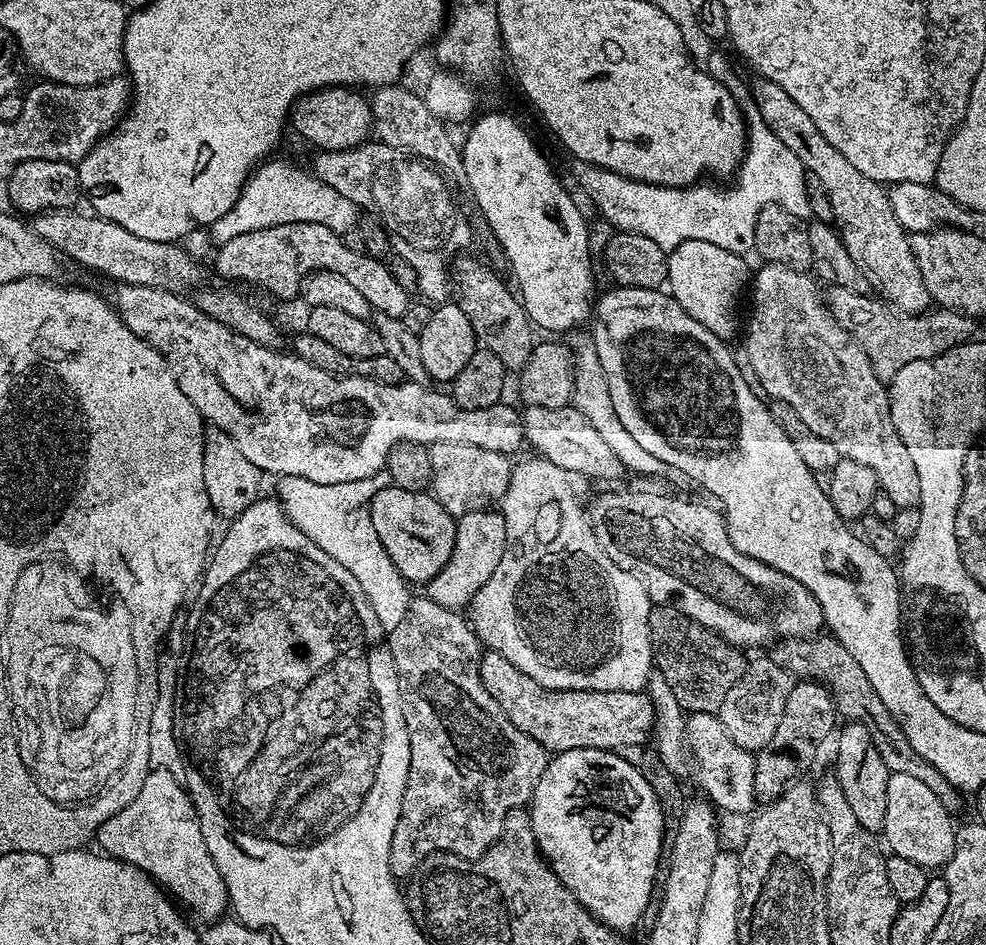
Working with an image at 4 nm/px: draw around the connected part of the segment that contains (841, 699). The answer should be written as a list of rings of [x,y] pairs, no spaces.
[[[817,634],[807,636],[804,640],[777,640],[767,649],[766,656],[778,666],[785,668],[793,678],[816,680],[819,684],[825,684],[836,704],[837,713],[845,721],[861,724],[866,726],[866,730],[870,730],[870,738],[878,754],[882,754],[882,762],[886,762],[889,773],[910,774],[926,782],[926,786],[934,790],[934,794],[945,808],[955,809],[955,804],[962,799],[961,793],[953,784],[946,782],[946,778],[942,778],[942,774],[938,774],[938,770],[934,770],[934,766],[930,766],[930,762],[926,762],[926,758],[922,758],[922,754],[918,754],[914,746],[910,746],[910,742],[906,742],[906,734],[902,734],[898,722],[894,722],[890,710],[886,710],[874,686],[870,686],[870,678],[866,678],[862,666],[858,666],[858,661],[847,652],[846,646],[842,646],[842,642],[838,642],[835,636]]]

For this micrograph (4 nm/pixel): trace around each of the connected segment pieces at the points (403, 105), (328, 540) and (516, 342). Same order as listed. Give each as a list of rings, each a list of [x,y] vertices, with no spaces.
[[[399,83],[389,84],[371,93],[370,105],[375,139],[382,144],[407,146],[413,156],[427,160],[429,164],[445,173],[463,173],[464,158],[461,145],[457,141],[456,144],[452,141],[445,121],[439,120],[427,109],[423,95],[416,93],[415,96],[410,89],[400,87]]]
[[[281,476],[278,499],[284,512],[330,558],[342,562],[354,578],[358,578],[358,586],[366,594],[370,602],[370,610],[374,610],[374,618],[385,630],[391,630],[402,622],[402,614],[406,614],[410,599],[410,585],[400,576],[400,571],[390,562],[390,554],[378,542],[378,534],[372,525],[372,510],[367,503],[360,504],[356,496],[352,496],[354,486],[350,482],[342,482],[334,486],[322,486],[318,482],[310,482],[310,478],[302,476]]]
[[[460,254],[454,260],[454,288],[460,291],[460,309],[470,318],[470,326],[474,326],[479,347],[498,354],[498,358],[509,370],[519,370],[526,366],[534,347],[532,332],[534,325],[529,320],[517,293],[504,285],[504,280],[488,264],[475,260],[469,254]]]

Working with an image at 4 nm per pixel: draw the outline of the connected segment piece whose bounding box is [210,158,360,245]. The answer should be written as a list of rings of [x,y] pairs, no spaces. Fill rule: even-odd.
[[[276,159],[265,161],[253,171],[239,194],[238,202],[210,226],[215,243],[225,244],[238,234],[290,222],[318,222],[341,234],[357,227],[360,210],[349,198],[326,186],[313,173]]]

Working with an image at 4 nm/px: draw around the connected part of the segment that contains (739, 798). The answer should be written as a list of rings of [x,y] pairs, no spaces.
[[[710,712],[691,713],[686,720],[686,729],[694,768],[698,776],[700,772],[700,784],[704,787],[703,795],[721,813],[748,811],[751,813],[758,804],[754,790],[755,755],[738,746],[738,742],[734,742],[734,738],[726,734],[719,715]]]

